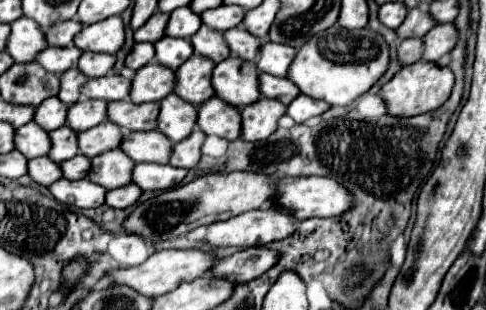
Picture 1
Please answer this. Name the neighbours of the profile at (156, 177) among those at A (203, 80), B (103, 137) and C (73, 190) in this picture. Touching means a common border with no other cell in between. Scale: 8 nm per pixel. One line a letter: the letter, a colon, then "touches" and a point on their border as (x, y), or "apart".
A: apart
B: apart
C: apart

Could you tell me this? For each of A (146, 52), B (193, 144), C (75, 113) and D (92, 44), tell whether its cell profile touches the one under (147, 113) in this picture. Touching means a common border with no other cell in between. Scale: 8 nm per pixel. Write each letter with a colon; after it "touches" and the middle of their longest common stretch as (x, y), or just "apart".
A: apart
B: apart
C: touches (106, 111)
D: apart

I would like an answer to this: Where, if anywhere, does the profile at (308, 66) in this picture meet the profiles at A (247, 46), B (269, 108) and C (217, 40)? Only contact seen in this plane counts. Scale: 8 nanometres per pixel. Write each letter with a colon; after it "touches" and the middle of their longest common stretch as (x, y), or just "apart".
A: apart
B: apart
C: apart

